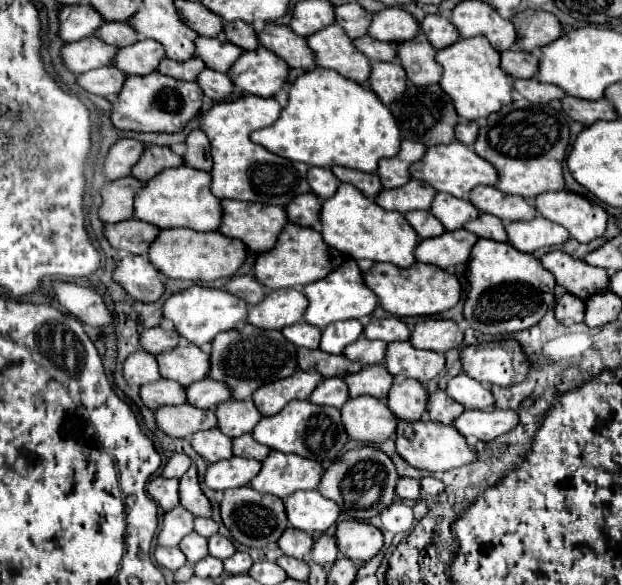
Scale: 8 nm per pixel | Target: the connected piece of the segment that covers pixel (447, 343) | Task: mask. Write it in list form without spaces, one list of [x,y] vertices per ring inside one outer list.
[[[427,318],[417,322],[415,330],[411,332],[411,346],[417,350],[433,350],[433,352],[447,352],[451,348],[463,346],[463,332],[453,320],[435,320]]]

